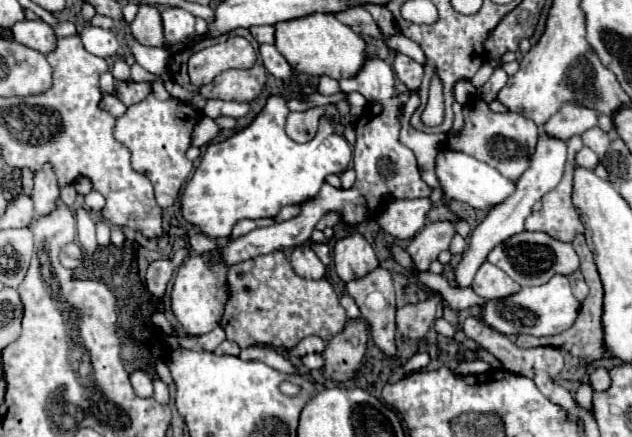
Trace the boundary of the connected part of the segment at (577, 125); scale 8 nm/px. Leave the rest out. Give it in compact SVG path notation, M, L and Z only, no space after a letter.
M566 103L556 115L550 117L550 121L544 125L542 131L548 137L566 141L572 135L582 135L594 125L596 125L596 111L586 109L586 107L574 107Z

